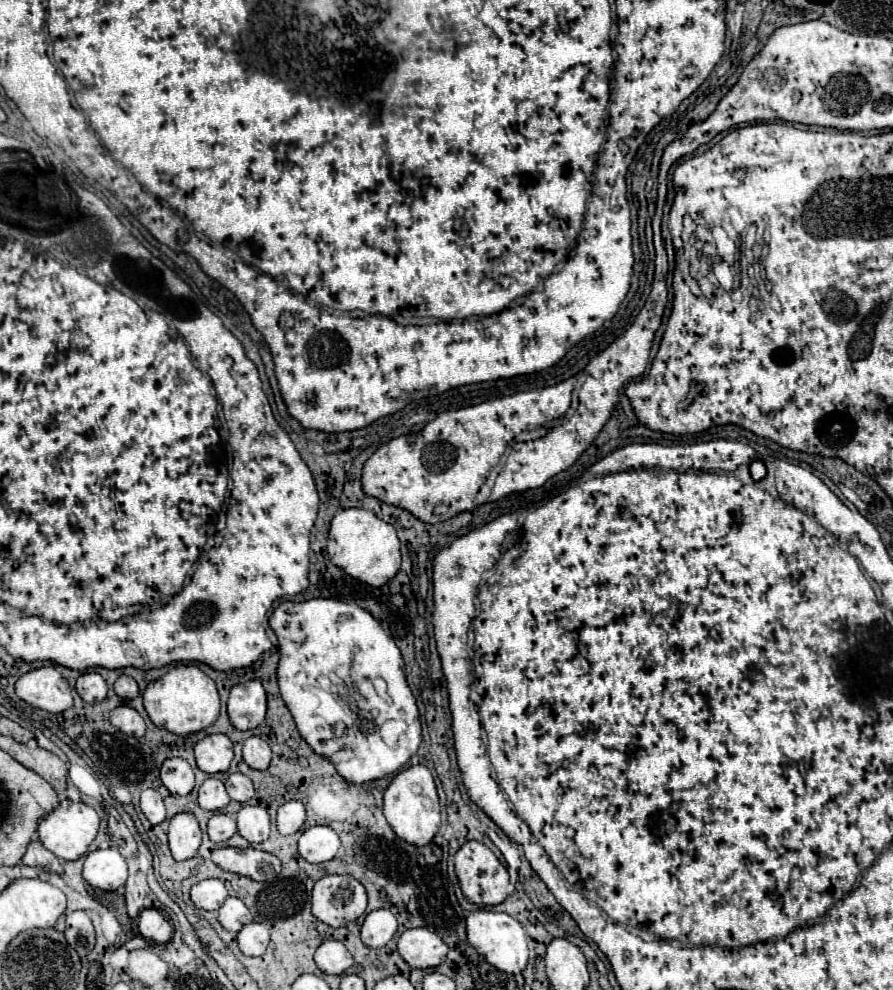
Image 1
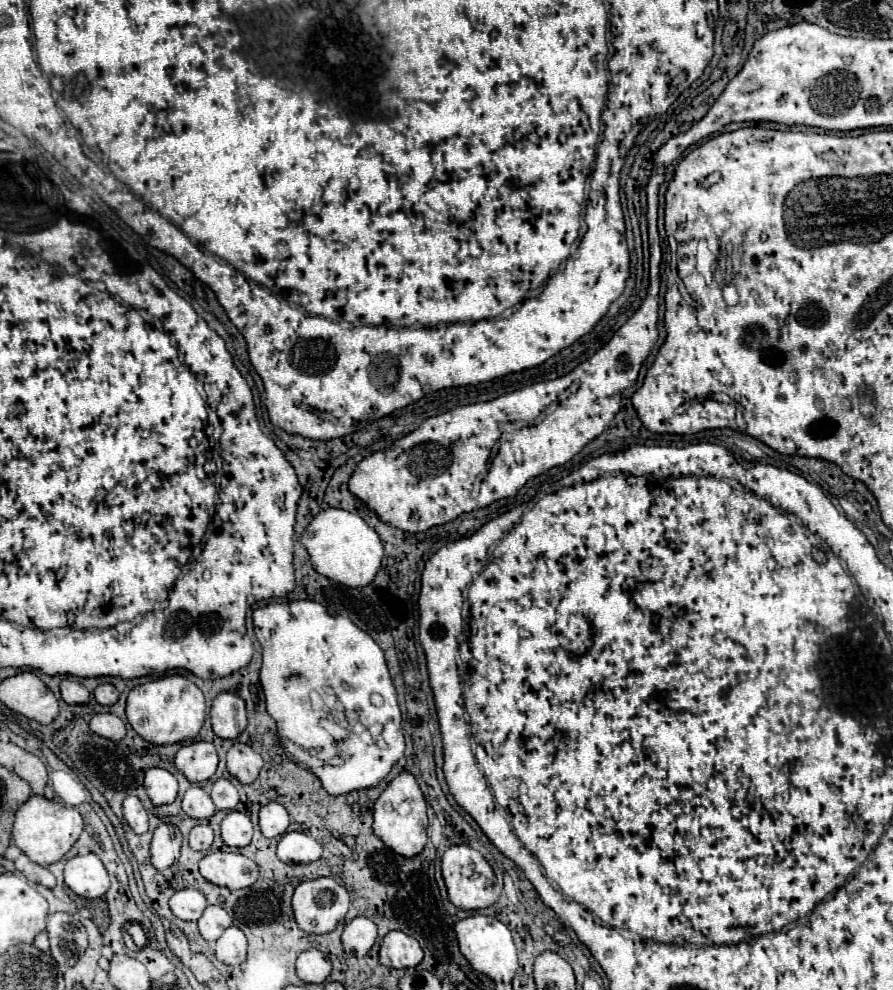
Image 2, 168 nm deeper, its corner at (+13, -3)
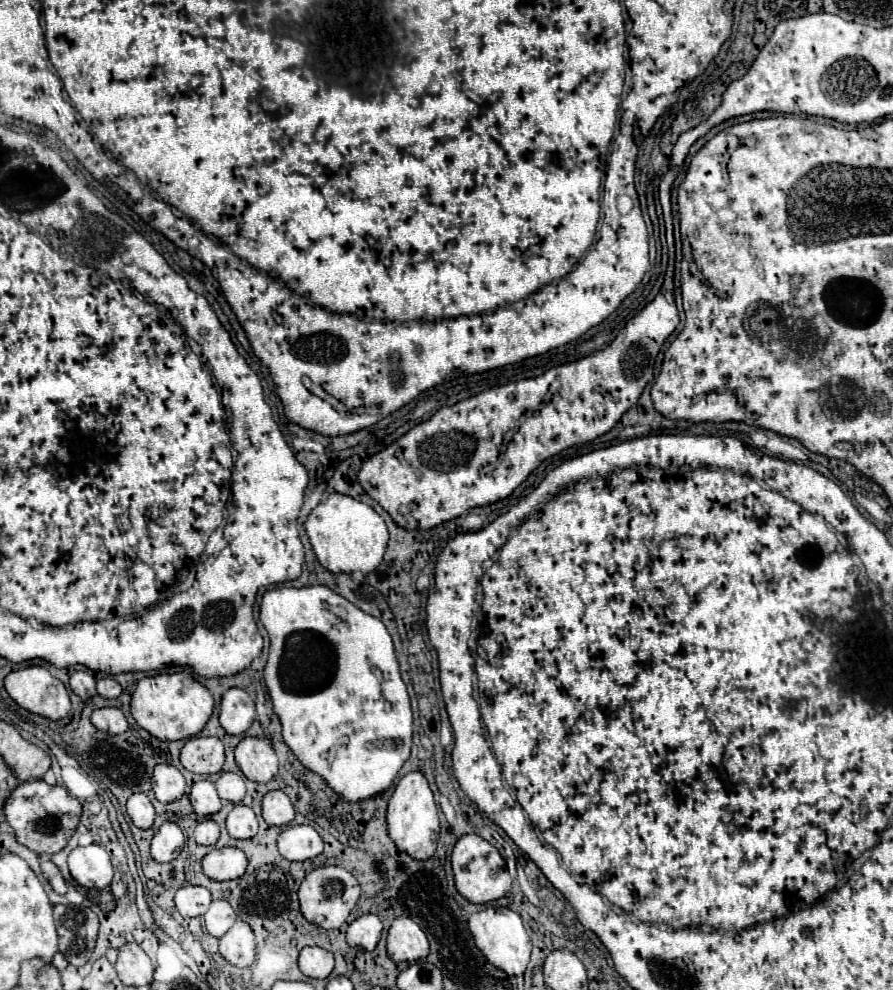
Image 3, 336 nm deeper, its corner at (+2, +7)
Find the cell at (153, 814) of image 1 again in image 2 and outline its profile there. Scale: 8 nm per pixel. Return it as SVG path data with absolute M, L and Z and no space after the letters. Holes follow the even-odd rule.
M128 796L124 800L122 812L124 812L124 820L128 822L128 826L132 828L134 834L148 832L148 814L136 796Z

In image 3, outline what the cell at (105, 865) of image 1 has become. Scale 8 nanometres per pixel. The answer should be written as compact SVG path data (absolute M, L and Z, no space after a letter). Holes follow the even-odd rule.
M99 844L77 846L69 854L69 872L85 888L103 890L113 880L111 858Z

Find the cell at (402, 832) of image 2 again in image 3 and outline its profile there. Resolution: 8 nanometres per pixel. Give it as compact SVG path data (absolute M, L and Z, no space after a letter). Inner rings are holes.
M415 770L415 772L405 774L399 780L399 784L395 786L395 792L389 798L387 826L389 826L391 840L401 852L407 852L409 856L417 860L427 860L433 856L437 848L437 840L439 840L439 818L437 818L437 806L433 800L433 792L423 772Z

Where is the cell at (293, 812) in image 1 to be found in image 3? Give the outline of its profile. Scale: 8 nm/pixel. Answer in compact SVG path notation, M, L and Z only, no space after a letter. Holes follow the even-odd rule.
M281 790L269 792L263 798L263 818L271 826L287 826L295 818L295 808L289 796Z

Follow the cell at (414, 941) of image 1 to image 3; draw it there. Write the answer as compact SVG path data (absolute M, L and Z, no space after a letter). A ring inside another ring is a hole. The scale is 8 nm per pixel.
M397 918L387 934L387 954L393 962L419 962L429 954L425 932L411 918Z

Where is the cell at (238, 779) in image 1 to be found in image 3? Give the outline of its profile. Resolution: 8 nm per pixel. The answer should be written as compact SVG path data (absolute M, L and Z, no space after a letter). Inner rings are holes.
M223 772L215 784L217 784L219 798L225 802L241 802L245 796L245 782L239 774Z

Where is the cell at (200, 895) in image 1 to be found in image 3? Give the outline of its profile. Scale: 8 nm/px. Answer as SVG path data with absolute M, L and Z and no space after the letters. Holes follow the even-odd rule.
M185 886L175 894L175 906L183 918L203 916L211 904L211 894L203 886Z

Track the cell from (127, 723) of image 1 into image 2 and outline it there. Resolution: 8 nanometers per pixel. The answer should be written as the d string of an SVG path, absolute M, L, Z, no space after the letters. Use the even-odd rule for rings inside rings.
M94 714L94 718L90 720L90 730L102 738L108 740L122 740L126 734L124 722L116 716L116 714Z

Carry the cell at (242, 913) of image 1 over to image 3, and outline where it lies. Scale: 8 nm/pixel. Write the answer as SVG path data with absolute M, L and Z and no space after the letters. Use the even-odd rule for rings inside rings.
M215 900L215 902L211 902L209 910L207 910L205 916L203 916L203 922L205 922L207 932L213 934L215 938L221 938L221 936L233 926L235 920L237 920L237 914L235 914L235 910L229 906L229 902L225 902L225 900Z

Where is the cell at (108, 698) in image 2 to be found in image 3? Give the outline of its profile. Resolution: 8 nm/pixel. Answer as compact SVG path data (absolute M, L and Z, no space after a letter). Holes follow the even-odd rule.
M101 678L101 680L97 680L97 692L103 698L117 698L123 692L123 688L113 678Z

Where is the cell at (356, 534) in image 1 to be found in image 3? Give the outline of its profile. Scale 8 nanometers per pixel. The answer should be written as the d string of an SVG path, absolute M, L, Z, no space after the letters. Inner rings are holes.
M331 494L325 502L321 502L305 520L305 530L317 560L333 574L373 572L383 562L389 540L385 520L371 506L343 494Z

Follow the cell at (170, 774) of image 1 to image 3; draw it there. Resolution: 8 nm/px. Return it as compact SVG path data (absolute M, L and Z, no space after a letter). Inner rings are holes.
M159 764L151 776L155 798L163 804L179 800L185 794L185 778L173 764Z

